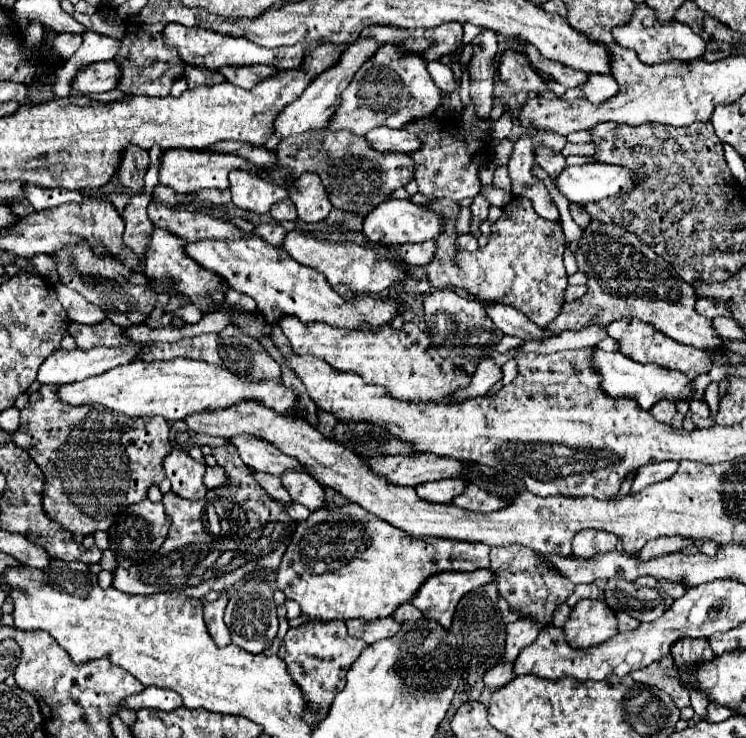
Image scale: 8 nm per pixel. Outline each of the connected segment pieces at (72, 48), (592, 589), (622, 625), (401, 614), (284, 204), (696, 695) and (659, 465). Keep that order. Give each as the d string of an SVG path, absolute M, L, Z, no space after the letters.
M57 34L55 42L53 42L53 48L57 50L57 54L63 60L67 60L67 58L71 58L71 54L77 52L81 42L83 42L81 36L75 36L75 34Z
M578 584L575 586L573 594L569 596L567 604L573 607L579 600L583 600L583 598L597 598L597 600L603 600L603 594L601 594L601 590L597 588L597 584Z
M615 612L617 620L619 620L619 632L627 632L627 630L635 630L635 626L639 626L639 622L635 618L631 618L629 614L623 612Z
M403 604L403 606L399 606L399 608L395 610L393 618L395 618L397 622L415 622L415 620L423 618L423 614L421 614L413 604Z
M285 198L285 200L281 200L281 202L275 202L273 206L271 206L271 212L269 212L269 216L275 220L275 222L285 222L285 220L295 220L297 218L297 210L295 210L295 206L291 204L291 200L289 198Z
M689 688L689 698L691 698L691 708L695 710L695 714L699 714L705 720L709 698L701 690L695 690L695 688Z
M655 462L655 464L641 466L639 472L637 472L637 478L633 480L631 492L639 492L649 484L655 484L655 482L671 478L671 474L675 474L677 466L679 466L679 462Z

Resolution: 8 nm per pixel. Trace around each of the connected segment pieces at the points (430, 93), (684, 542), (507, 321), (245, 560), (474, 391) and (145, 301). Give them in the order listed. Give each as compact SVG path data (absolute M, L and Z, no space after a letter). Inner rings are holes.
M383 44L375 56L355 72L351 84L343 90L341 106L327 130L351 130L357 136L365 136L379 126L401 130L409 122L433 116L441 106L441 90L431 80L425 64L421 56L403 56L395 44Z
M657 538L647 542L647 546L643 546L643 550L639 552L641 560L651 560L659 554L667 554L667 552L679 552L687 546L691 546L693 542L689 538Z
M491 304L485 306L489 318L495 322L495 326L509 336L517 336L521 340L543 340L549 338L551 334L547 334L543 328L535 326L523 312L511 308L511 306L503 306L503 304Z
M233 444L213 448L213 456L215 456L217 464L227 472L231 482L223 488L209 490L203 500L183 500L173 492L165 494L163 504L165 504L167 516L173 520L173 524L169 528L169 536L167 536L165 544L161 546L161 550L151 560L137 564L137 566L131 566L129 570L117 568L113 572L113 586L117 590L127 592L127 594L157 594L157 592L183 590L191 598L203 598L211 590L215 590L215 592L233 590L235 586L245 582L245 578L253 570L259 570L259 568L277 570L279 568L279 562L281 562L281 558L283 558L283 554L291 542L291 536L295 532L297 522L293 522L291 516L285 512L285 508L281 504L277 504L255 482L251 468L247 468L241 462Z
M481 360L479 366L477 366L477 372L471 376L471 384L461 390L455 398L455 402L461 402L461 400L467 400L467 398L475 398L475 396L483 396L487 394L487 390L501 378L501 368L491 360Z
M79 242L77 246L67 246L53 254L57 260L59 278L65 286L79 292L87 302L99 306L111 322L117 326L139 326L145 324L149 314L157 306L155 290L149 284L149 278L145 274L133 274L123 264L119 264L115 258L97 258L95 252L87 242Z

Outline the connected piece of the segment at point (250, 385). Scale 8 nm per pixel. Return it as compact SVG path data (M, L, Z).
M173 358L167 362L131 362L127 366L117 366L115 370L103 372L99 376L91 376L83 382L73 382L67 386L59 386L59 398L71 406L79 404L101 404L113 412L129 414L129 416L155 416L161 414L165 420L185 420L197 412L215 412L233 406L235 402L255 400L277 414L285 414L289 418L303 418L303 410L299 408L299 394L293 388L287 388L283 382L263 380L251 382L241 380L225 366L207 364L203 360L191 358Z

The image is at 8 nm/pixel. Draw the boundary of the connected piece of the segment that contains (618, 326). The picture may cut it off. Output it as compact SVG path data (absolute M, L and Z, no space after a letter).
M621 318L619 322L611 322L611 326L607 326L607 334L619 342L619 352L623 356L631 358L633 362L661 364L665 368L679 370L689 378L695 378L695 376L711 370L711 358L705 352L667 338L663 332L655 330L653 326L647 326L645 322L639 322L639 318Z

